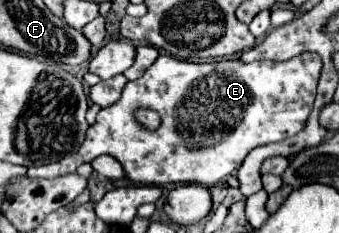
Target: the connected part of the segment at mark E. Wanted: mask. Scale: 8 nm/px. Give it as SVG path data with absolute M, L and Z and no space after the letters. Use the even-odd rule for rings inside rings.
M159 55L157 61L137 79L129 81L117 103L97 113L97 123L87 129L85 143L77 153L64 155L61 161L33 167L27 175L33 177L57 177L76 172L81 163L91 162L98 151L115 157L125 169L125 178L141 185L167 185L167 183L199 183L211 187L229 177L245 159L245 155L257 147L273 141L283 141L305 127L309 111L315 101L315 87L321 71L321 59L317 55L299 55L285 63L275 61L217 61L217 63L187 63L177 61L171 55ZM149 109L159 113L161 125L151 131L137 123L135 113Z

